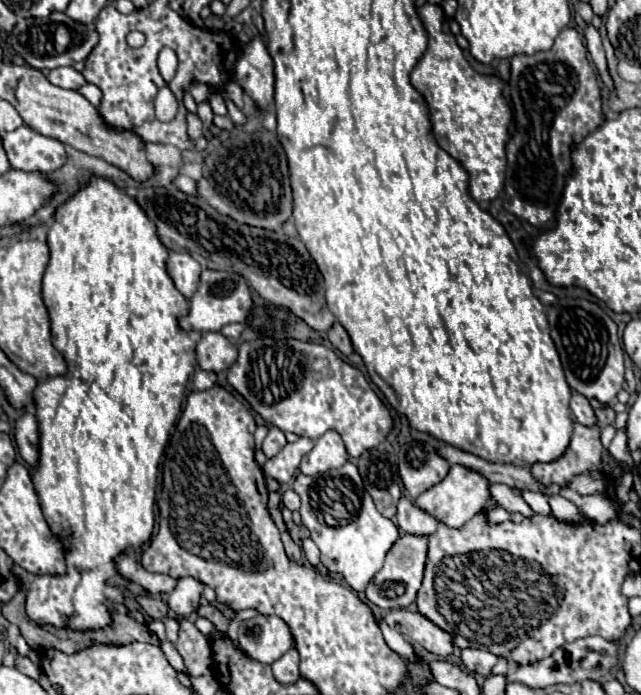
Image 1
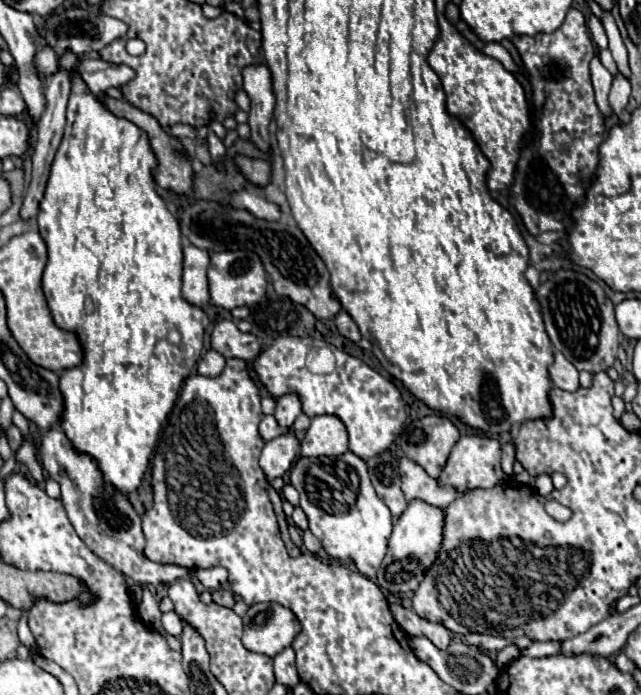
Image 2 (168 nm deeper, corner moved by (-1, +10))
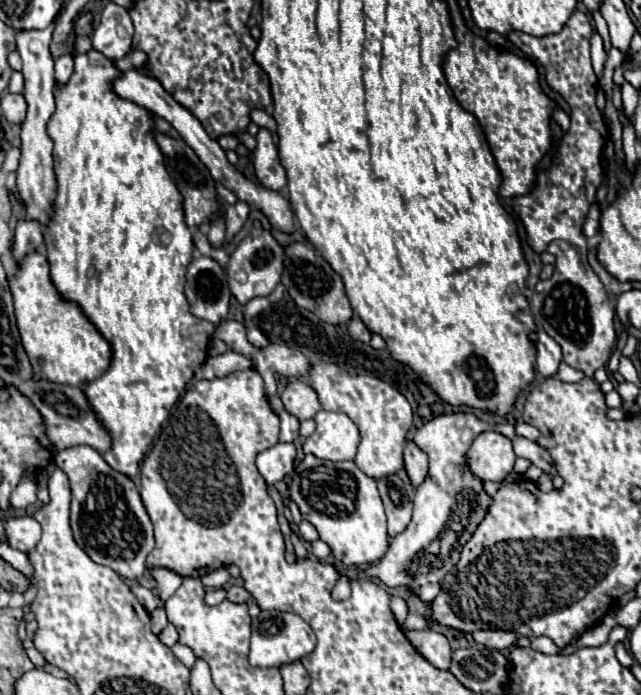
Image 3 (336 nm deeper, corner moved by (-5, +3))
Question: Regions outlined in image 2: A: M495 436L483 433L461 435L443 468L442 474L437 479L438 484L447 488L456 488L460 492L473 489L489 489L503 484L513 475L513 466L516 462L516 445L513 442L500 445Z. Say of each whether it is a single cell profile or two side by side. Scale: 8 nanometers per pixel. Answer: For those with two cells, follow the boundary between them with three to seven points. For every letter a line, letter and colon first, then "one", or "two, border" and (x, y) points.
A: two, border (503, 445), (501, 447), (500, 465), (510, 476)

